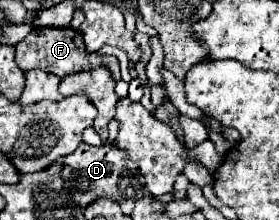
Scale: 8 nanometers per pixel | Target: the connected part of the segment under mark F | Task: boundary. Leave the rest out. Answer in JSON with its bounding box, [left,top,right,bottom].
[16,27,120,81]

